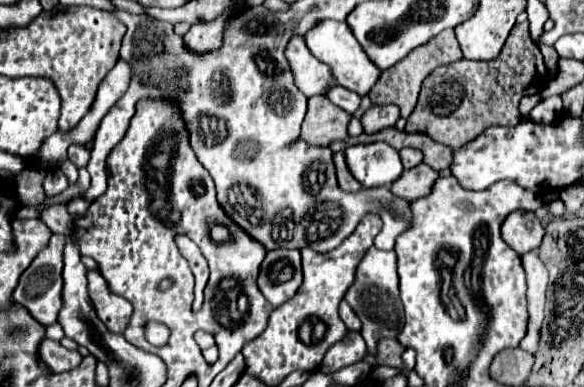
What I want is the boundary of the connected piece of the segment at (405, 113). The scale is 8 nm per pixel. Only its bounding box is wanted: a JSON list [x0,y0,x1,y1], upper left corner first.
[369,29,463,119]

